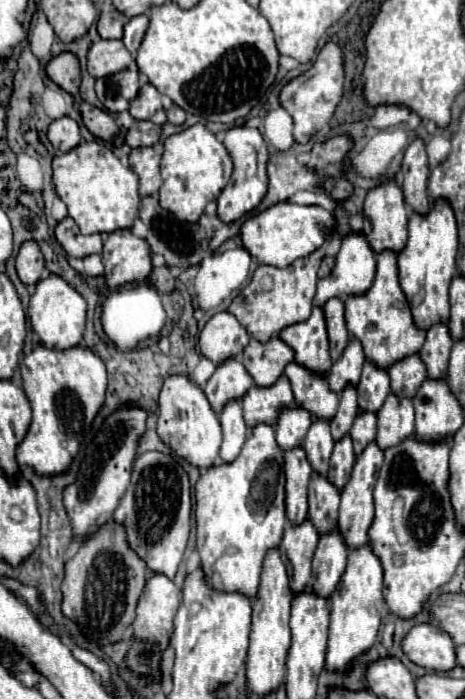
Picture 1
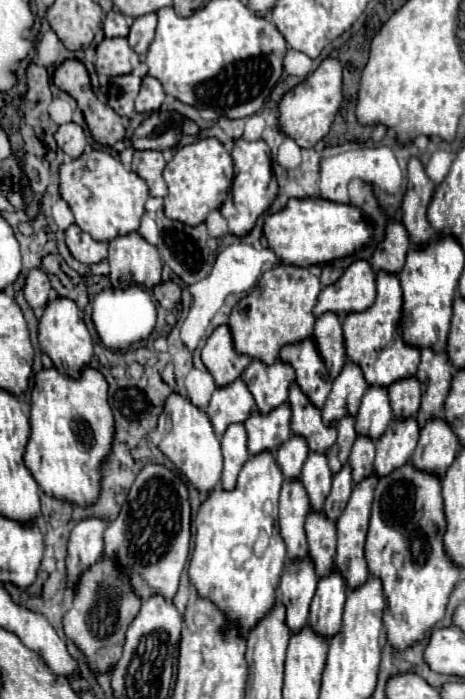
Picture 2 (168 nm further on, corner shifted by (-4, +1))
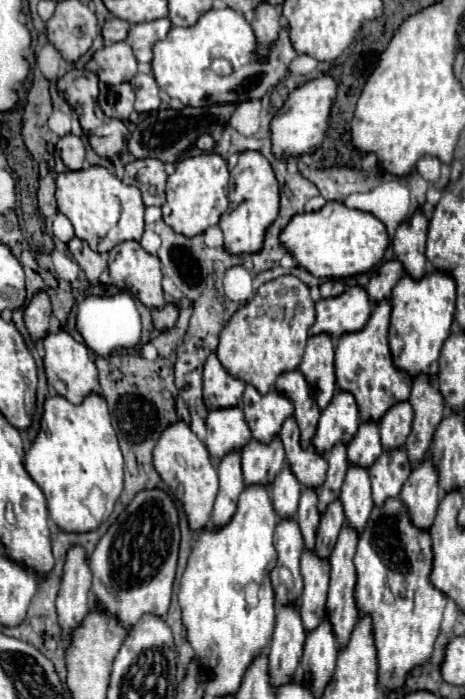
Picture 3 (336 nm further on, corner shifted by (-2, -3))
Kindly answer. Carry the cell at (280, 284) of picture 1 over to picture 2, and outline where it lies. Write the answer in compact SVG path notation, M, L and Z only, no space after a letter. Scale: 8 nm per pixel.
M278 265L266 271L258 287L238 301L230 313L228 327L234 341L234 351L248 355L250 359L258 357L260 361L266 361L266 365L272 365L278 359L282 345L294 345L294 341L304 341L312 335L316 321L312 309L318 301L320 289L320 279L308 269Z

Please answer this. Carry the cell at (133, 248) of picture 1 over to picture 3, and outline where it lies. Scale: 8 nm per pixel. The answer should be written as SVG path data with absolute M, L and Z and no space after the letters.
M138 241L118 243L108 257L112 285L130 291L148 309L166 303L162 291L162 269L156 255L146 253Z

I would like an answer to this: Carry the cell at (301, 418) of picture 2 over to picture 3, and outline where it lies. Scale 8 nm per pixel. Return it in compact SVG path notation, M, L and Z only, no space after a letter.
M288 417L282 425L280 439L284 441L286 461L296 469L296 477L300 477L302 485L316 485L324 483L324 473L328 471L328 463L322 453L316 449L304 449L300 443L300 427L294 417Z

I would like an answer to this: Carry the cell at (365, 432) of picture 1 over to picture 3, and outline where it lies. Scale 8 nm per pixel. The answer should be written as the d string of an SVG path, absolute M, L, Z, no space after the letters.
M360 465L348 467L342 493L340 493L340 501L344 505L346 519L352 521L356 529L364 529L370 517L372 505L374 505L370 497L370 475L366 467L360 467Z

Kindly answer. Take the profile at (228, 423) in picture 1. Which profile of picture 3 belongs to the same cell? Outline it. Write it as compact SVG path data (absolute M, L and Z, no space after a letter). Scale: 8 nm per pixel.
M230 451L218 463L218 477L220 477L220 491L212 511L212 525L224 525L228 517L232 517L232 509L236 509L236 497L240 489L244 489L242 477L242 463L240 453Z

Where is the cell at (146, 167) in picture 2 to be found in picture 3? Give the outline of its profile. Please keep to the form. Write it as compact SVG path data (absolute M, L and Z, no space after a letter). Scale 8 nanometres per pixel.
M136 159L126 165L122 179L126 185L136 185L142 191L144 205L164 205L166 171L158 159Z

